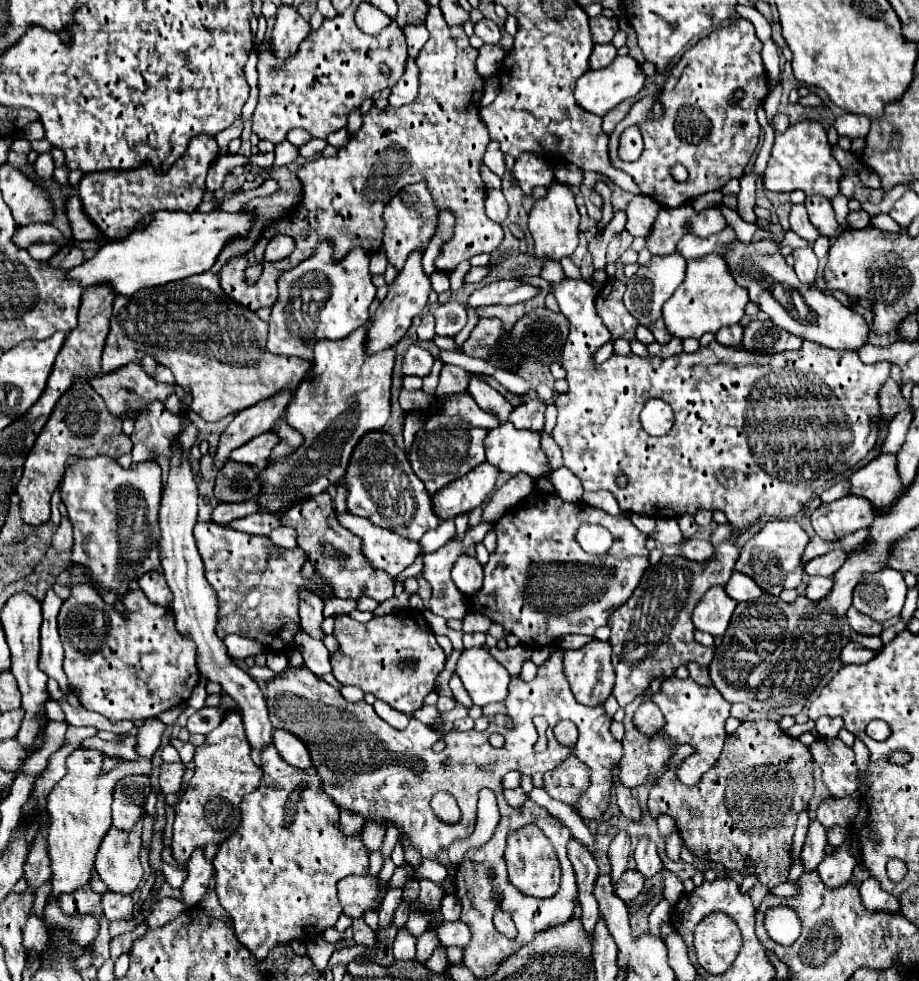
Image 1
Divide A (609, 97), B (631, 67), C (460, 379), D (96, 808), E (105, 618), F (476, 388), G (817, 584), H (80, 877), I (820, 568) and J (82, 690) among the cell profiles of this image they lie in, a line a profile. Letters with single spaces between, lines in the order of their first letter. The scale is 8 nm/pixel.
A B
C
D H
E J
F
G
I

